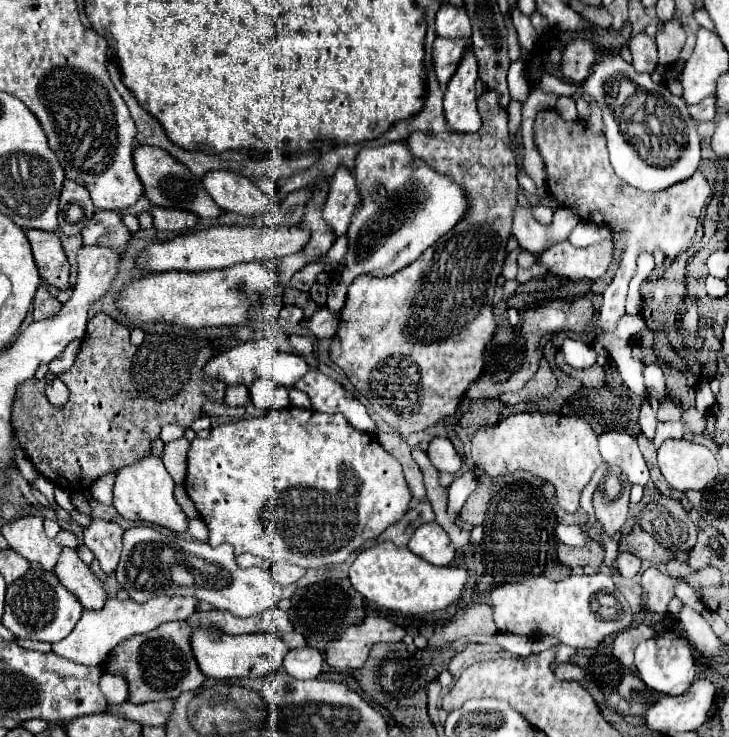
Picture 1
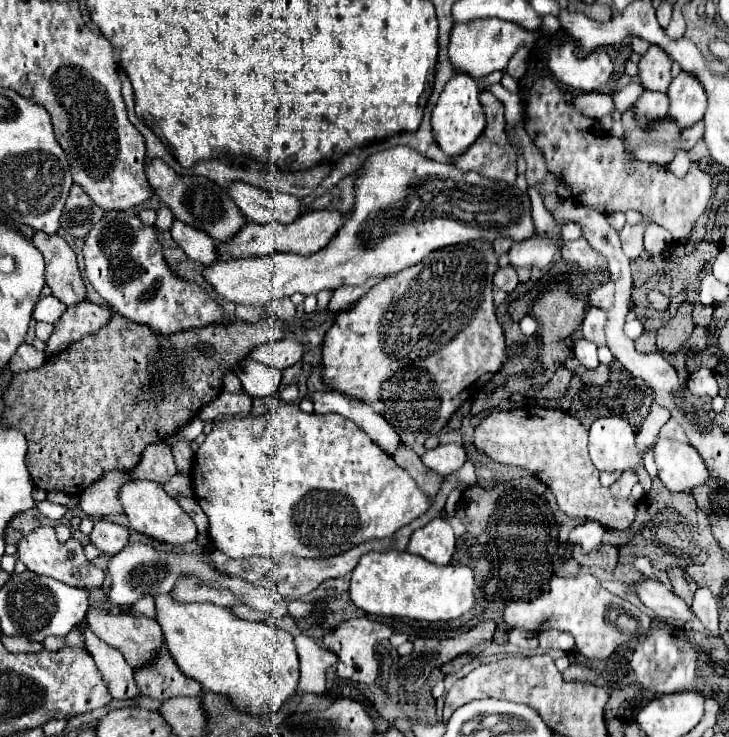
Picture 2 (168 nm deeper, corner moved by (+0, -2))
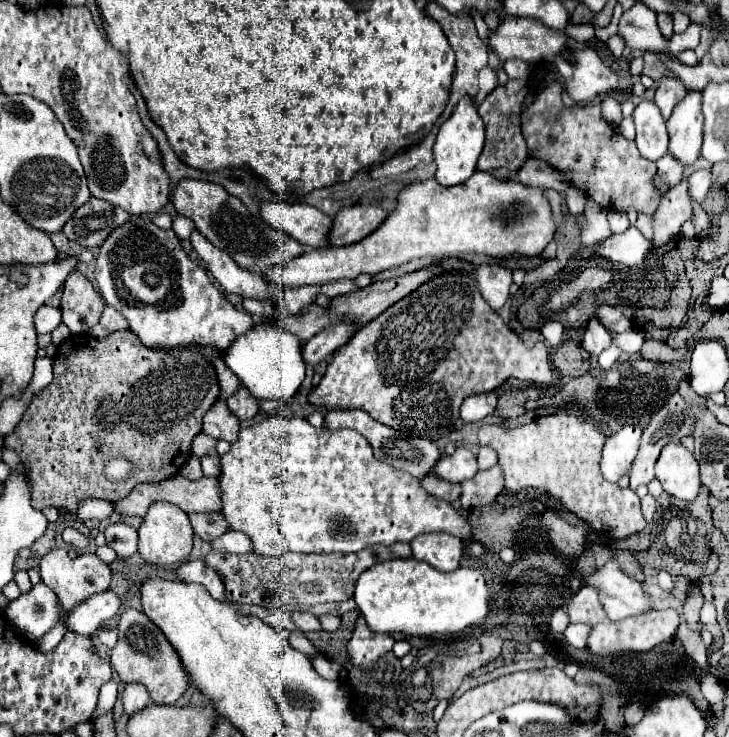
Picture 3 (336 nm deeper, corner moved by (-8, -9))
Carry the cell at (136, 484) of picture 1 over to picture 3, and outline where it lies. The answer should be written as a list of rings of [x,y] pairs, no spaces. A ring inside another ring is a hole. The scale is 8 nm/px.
[[[154,502],[138,530],[140,534],[140,546],[138,552],[148,564],[158,564],[158,566],[172,566],[172,564],[182,564],[188,560],[190,550],[192,550],[192,526],[184,510],[180,510],[174,504],[168,502]]]

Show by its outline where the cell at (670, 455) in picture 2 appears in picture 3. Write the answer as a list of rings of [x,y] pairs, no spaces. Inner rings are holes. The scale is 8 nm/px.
[[[670,442],[664,446],[656,462],[656,478],[662,488],[680,500],[694,500],[700,490],[698,462],[694,454],[680,442]]]

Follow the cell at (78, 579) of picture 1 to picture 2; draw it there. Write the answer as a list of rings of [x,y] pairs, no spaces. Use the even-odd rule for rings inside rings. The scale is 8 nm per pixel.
[[[86,587],[84,591],[86,591],[88,599],[90,599],[90,607],[86,611],[86,621],[88,621],[88,627],[92,629],[92,633],[96,633],[110,647],[120,649],[134,669],[148,663],[152,659],[152,655],[162,645],[162,629],[160,629],[160,625],[154,619],[144,619],[144,617],[136,617],[130,615],[130,613],[122,612],[120,615],[112,615],[108,609],[104,609],[106,593],[104,593],[102,587]]]

